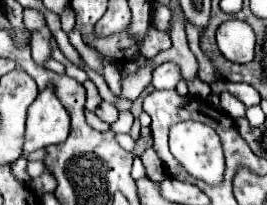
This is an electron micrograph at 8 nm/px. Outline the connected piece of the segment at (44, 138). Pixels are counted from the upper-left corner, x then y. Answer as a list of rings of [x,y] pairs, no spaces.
[[[46,88],[38,94],[34,104],[28,108],[26,120],[26,144],[22,154],[28,156],[38,148],[64,142],[70,132],[70,116],[58,102],[54,90]]]

